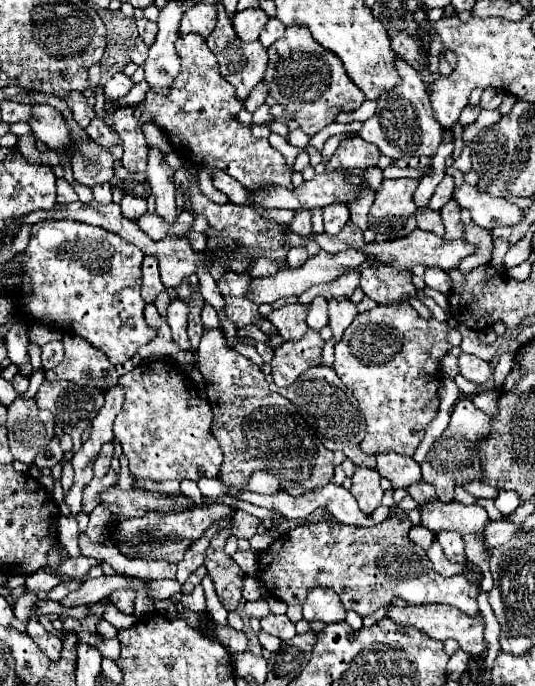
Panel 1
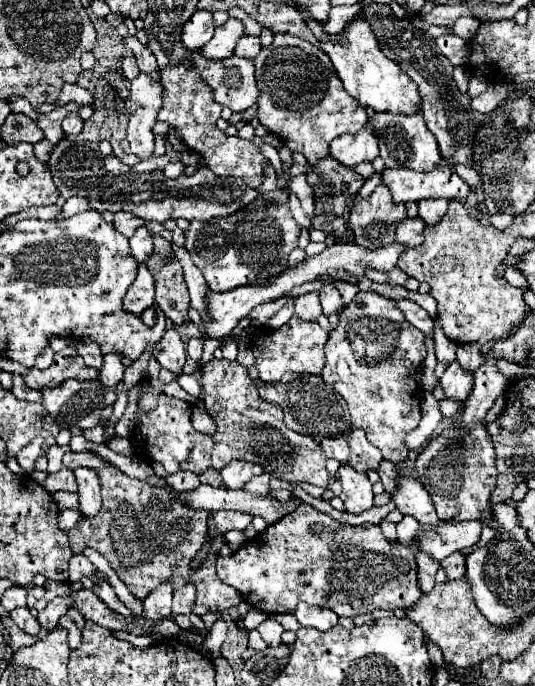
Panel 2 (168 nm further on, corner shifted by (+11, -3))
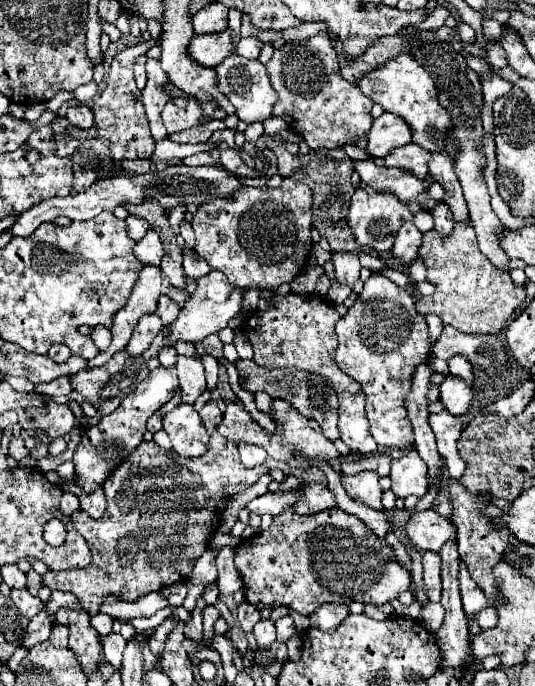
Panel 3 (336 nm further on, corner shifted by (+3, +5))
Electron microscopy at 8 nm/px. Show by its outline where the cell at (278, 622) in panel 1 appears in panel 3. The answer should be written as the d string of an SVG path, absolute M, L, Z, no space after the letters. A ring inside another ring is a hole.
M284 616L284 618L276 620L276 640L286 642L294 632L296 632L296 628L294 628L290 616Z

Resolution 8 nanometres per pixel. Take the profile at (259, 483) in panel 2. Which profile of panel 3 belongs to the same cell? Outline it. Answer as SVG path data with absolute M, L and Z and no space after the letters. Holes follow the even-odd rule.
M214 400L204 404L204 426L208 428L212 442L202 458L184 460L174 452L160 450L154 442L142 442L132 458L124 460L112 476L104 482L104 494L108 508L100 520L92 520L84 510L72 514L72 524L80 532L80 536L88 542L92 550L92 564L82 570L64 570L64 572L48 572L44 576L44 586L52 590L66 590L78 596L82 608L94 616L98 614L98 606L108 594L120 594L122 600L136 600L148 592L164 588L168 584L182 582L196 562L196 558L206 550L206 540L216 532L216 524L222 522L222 510L228 498L240 490L252 486L262 474L268 472L268 466L244 468L240 464L236 444L230 444L216 432L216 426L222 422L222 412Z

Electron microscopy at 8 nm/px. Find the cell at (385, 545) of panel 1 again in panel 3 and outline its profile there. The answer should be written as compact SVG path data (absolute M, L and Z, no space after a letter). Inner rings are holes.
M330 508L328 512L318 512L316 516L300 516L294 510L286 510L284 514L274 516L268 530L242 540L242 544L236 548L234 564L242 576L244 596L250 604L258 608L288 606L306 616L324 602L362 602L380 606L410 590L412 584L410 572L394 558L392 546L388 546L384 538L378 538L360 518L346 514L340 508Z

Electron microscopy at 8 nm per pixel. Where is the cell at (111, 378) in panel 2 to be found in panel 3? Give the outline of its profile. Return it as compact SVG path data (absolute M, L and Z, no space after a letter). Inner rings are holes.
M150 314L150 316L144 316L144 320L140 320L132 332L132 338L130 342L126 344L126 352L132 354L132 356L138 356L142 354L150 342L154 340L154 336L162 330L162 320L156 316L156 314Z

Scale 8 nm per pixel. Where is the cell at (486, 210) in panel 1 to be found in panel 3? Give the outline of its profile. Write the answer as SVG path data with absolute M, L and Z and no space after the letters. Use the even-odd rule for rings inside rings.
M374 160L356 162L356 174L374 190L388 190L396 194L400 202L412 202L416 196L430 188L434 182L432 176L424 176L424 180L418 180L414 172L404 172L404 168L388 168L388 166L376 166Z

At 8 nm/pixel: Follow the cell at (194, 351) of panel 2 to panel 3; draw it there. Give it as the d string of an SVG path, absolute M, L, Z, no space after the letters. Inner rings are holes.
M204 354L202 356L202 364L204 364L204 370L206 370L206 382L208 382L208 390L212 390L218 382L218 360L210 354Z

